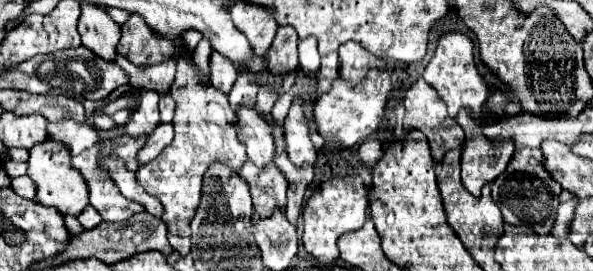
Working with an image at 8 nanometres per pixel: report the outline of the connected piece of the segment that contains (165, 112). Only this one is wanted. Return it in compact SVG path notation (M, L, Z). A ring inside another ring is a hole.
M169 91L161 93L159 111L161 111L161 123L171 123L171 121L173 121L173 115L175 115L175 101L173 101L173 97L171 97Z

